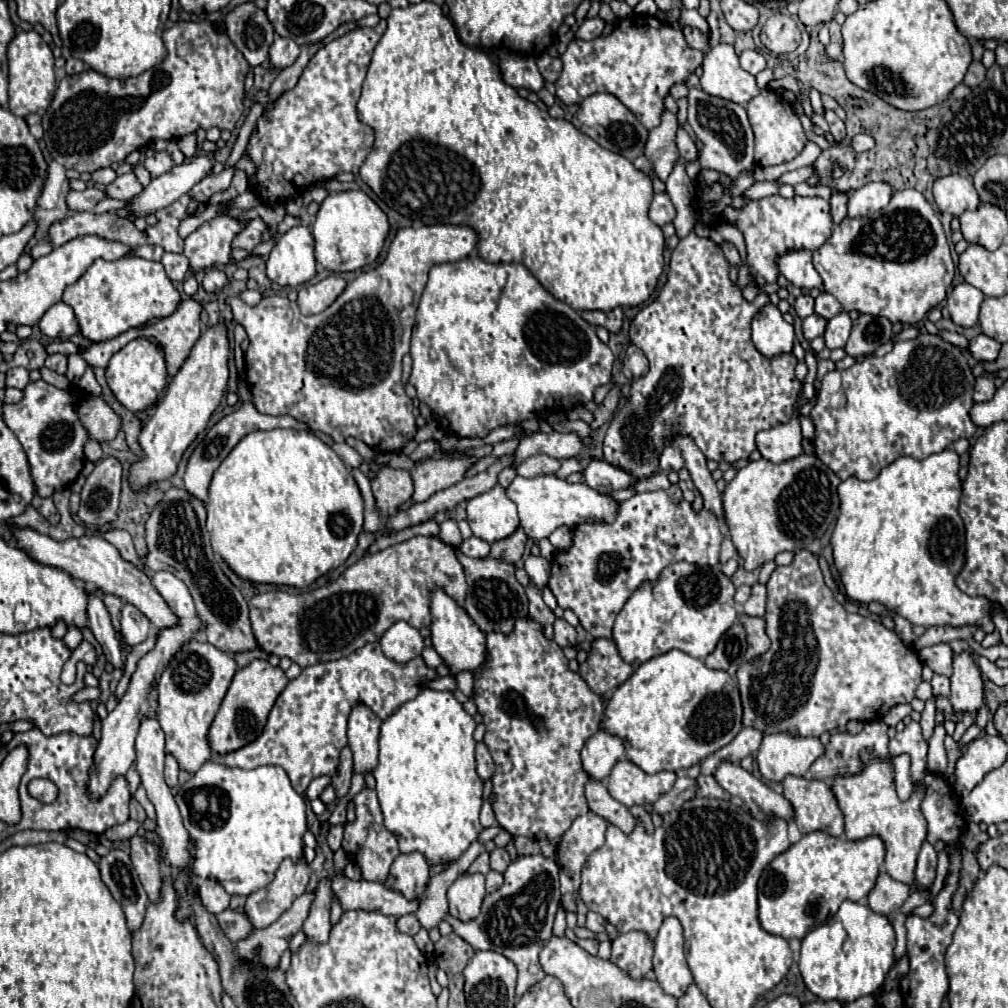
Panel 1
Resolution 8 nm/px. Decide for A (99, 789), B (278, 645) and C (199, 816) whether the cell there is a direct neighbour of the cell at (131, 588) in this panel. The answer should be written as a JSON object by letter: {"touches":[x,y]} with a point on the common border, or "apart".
{"A":{"touches":[166,605]},"B":"apart","C":"apart"}

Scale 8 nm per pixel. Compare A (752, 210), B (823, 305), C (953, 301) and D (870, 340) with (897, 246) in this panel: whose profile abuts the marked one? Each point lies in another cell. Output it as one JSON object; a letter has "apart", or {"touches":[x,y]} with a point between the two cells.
{"A":{"touches":[826,240]},"B":{"touches":[835,298]},"C":{"touches":[947,294]},"D":{"touches":[879,315]}}

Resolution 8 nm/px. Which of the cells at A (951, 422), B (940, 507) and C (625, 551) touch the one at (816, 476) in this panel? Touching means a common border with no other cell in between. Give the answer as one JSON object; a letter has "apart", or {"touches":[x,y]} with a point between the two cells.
{"A":{"touches":[828,467]},"B":{"touches":[839,505]},"C":{"touches":[723,526]}}

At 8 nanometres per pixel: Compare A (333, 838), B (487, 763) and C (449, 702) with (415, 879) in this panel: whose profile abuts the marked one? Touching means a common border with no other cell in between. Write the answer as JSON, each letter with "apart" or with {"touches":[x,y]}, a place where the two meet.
{"A":"apart","B":"apart","C":{"touches":[420,853]}}

